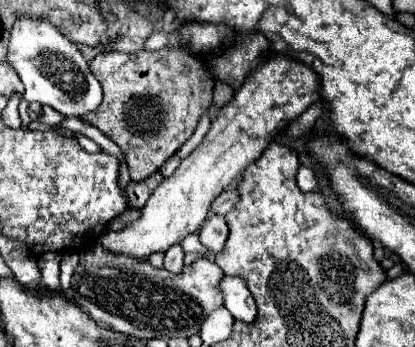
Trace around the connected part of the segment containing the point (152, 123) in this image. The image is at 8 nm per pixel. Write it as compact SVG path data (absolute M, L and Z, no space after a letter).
M167 44L155 52L135 54L107 52L95 56L89 66L103 86L103 102L81 120L99 128L121 148L133 182L159 172L163 162L191 138L201 116L211 108L215 80L207 66L183 46Z

